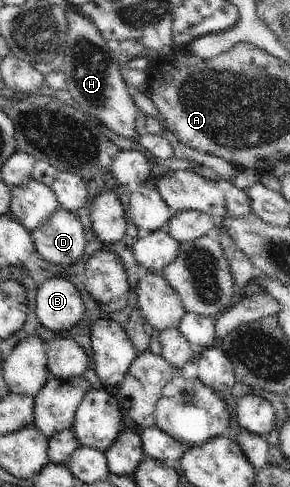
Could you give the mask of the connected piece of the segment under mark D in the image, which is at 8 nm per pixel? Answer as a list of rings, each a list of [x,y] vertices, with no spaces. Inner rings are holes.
[[[61,206],[30,235],[35,251],[54,265],[74,265],[87,245],[78,213]]]

